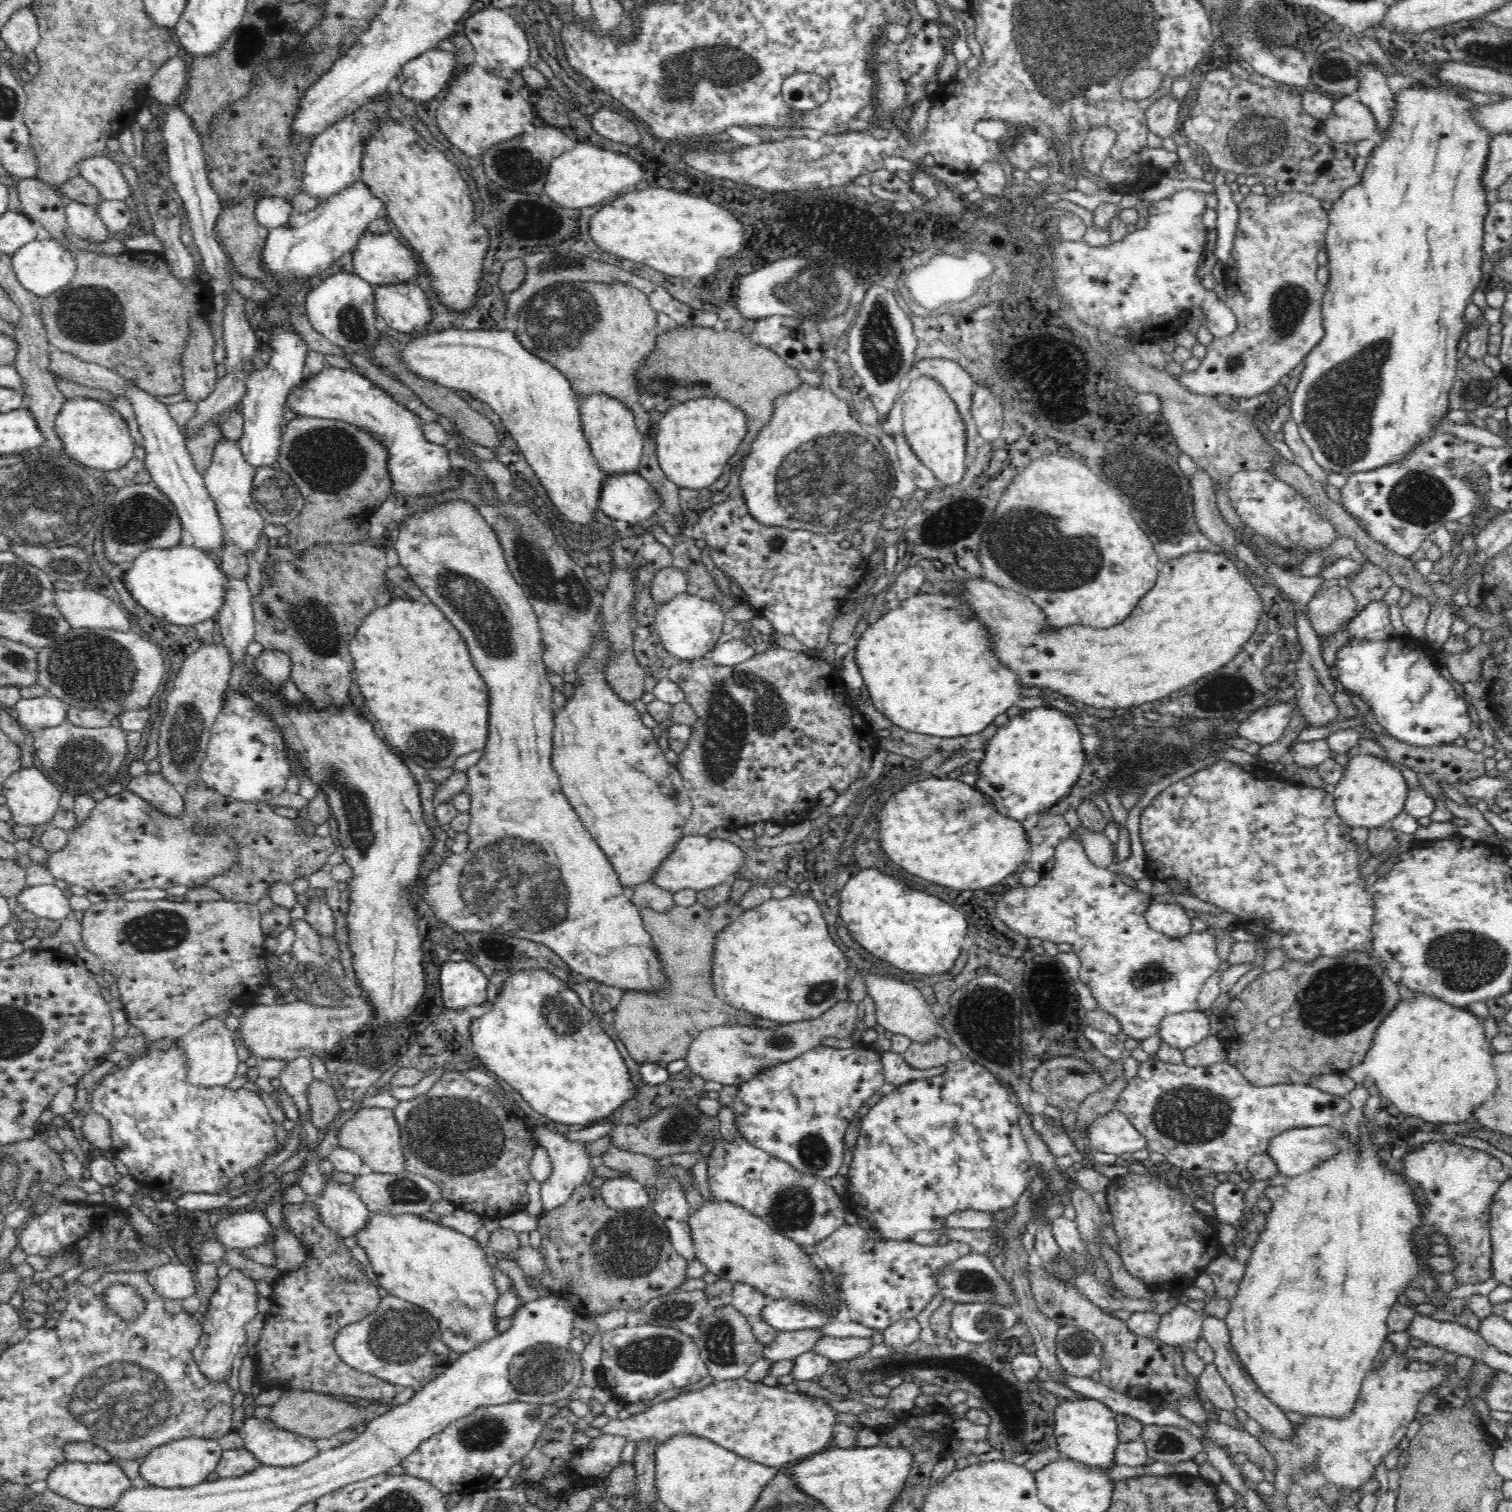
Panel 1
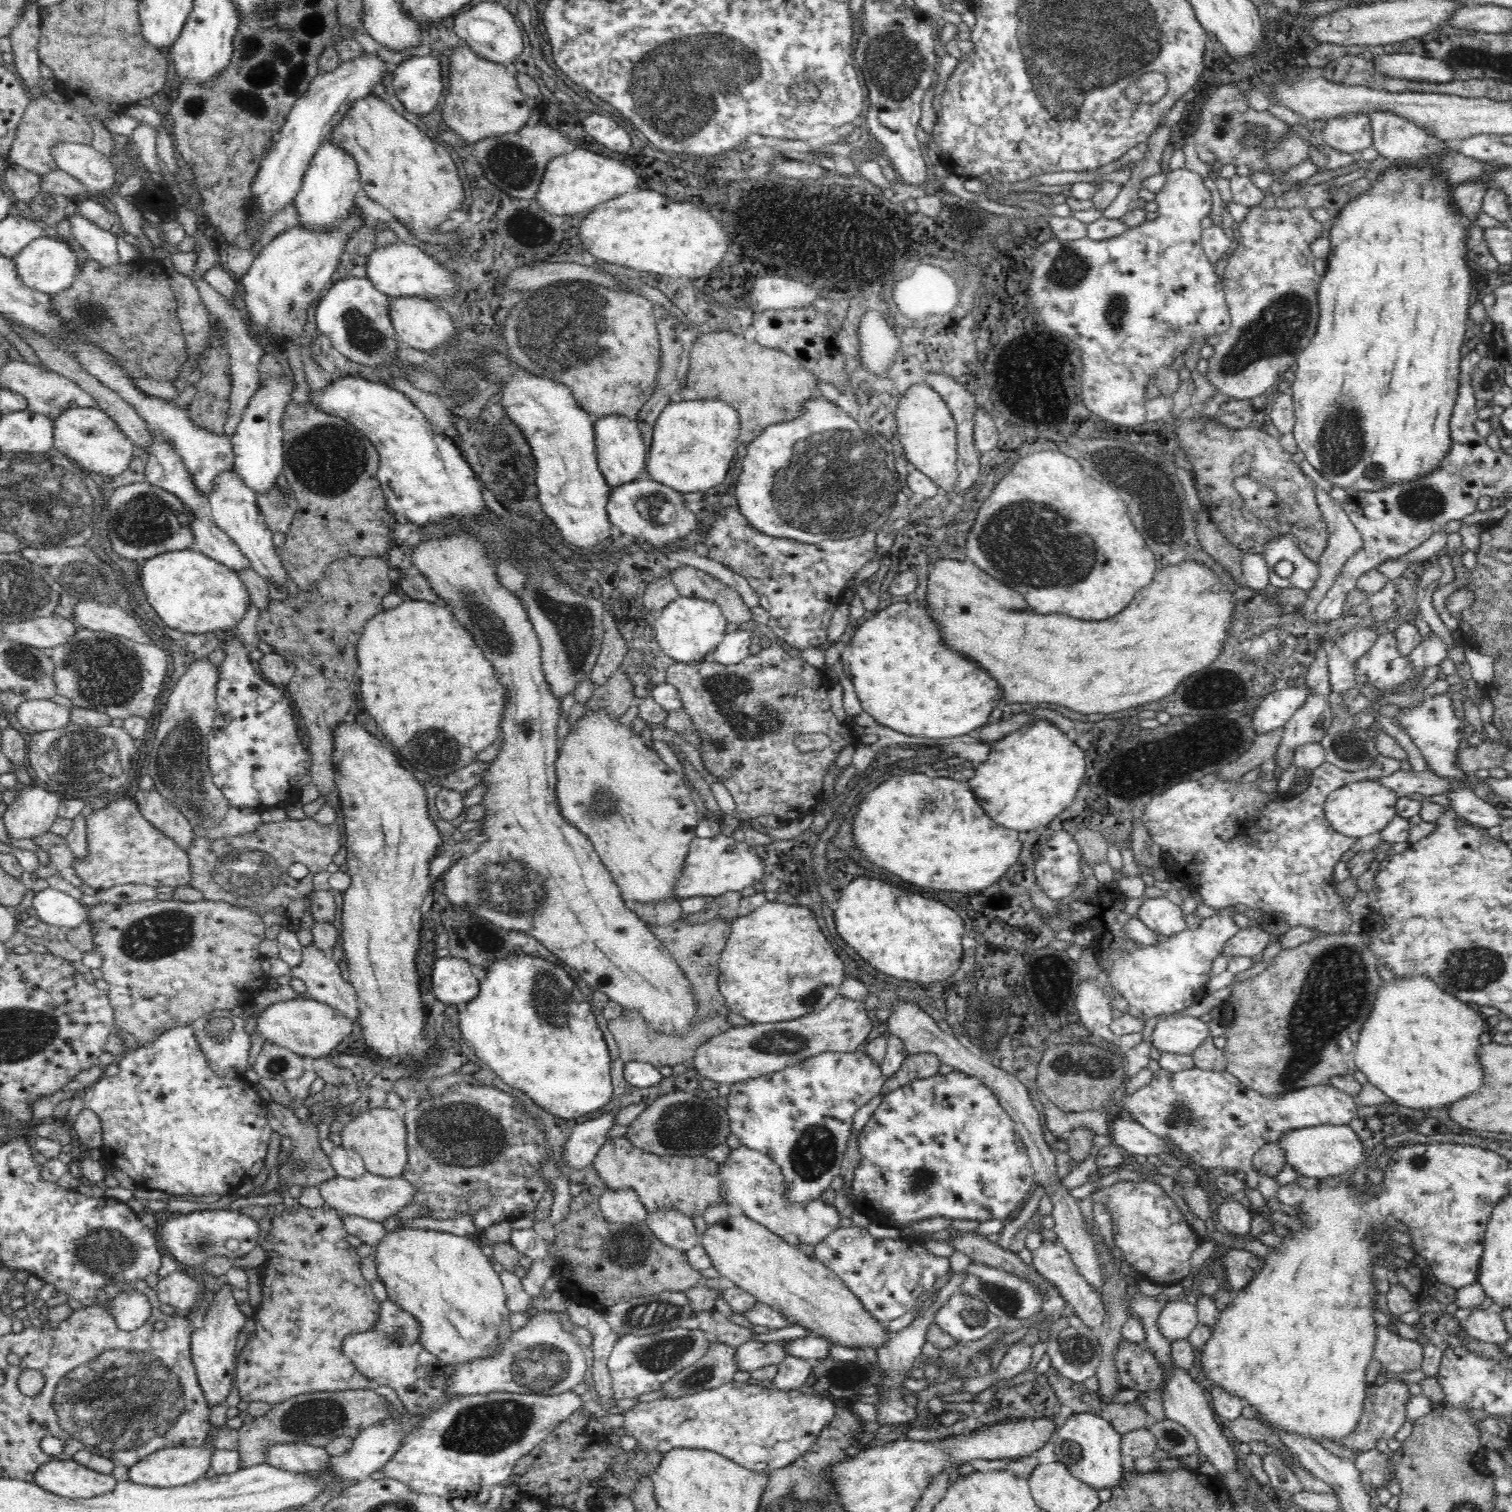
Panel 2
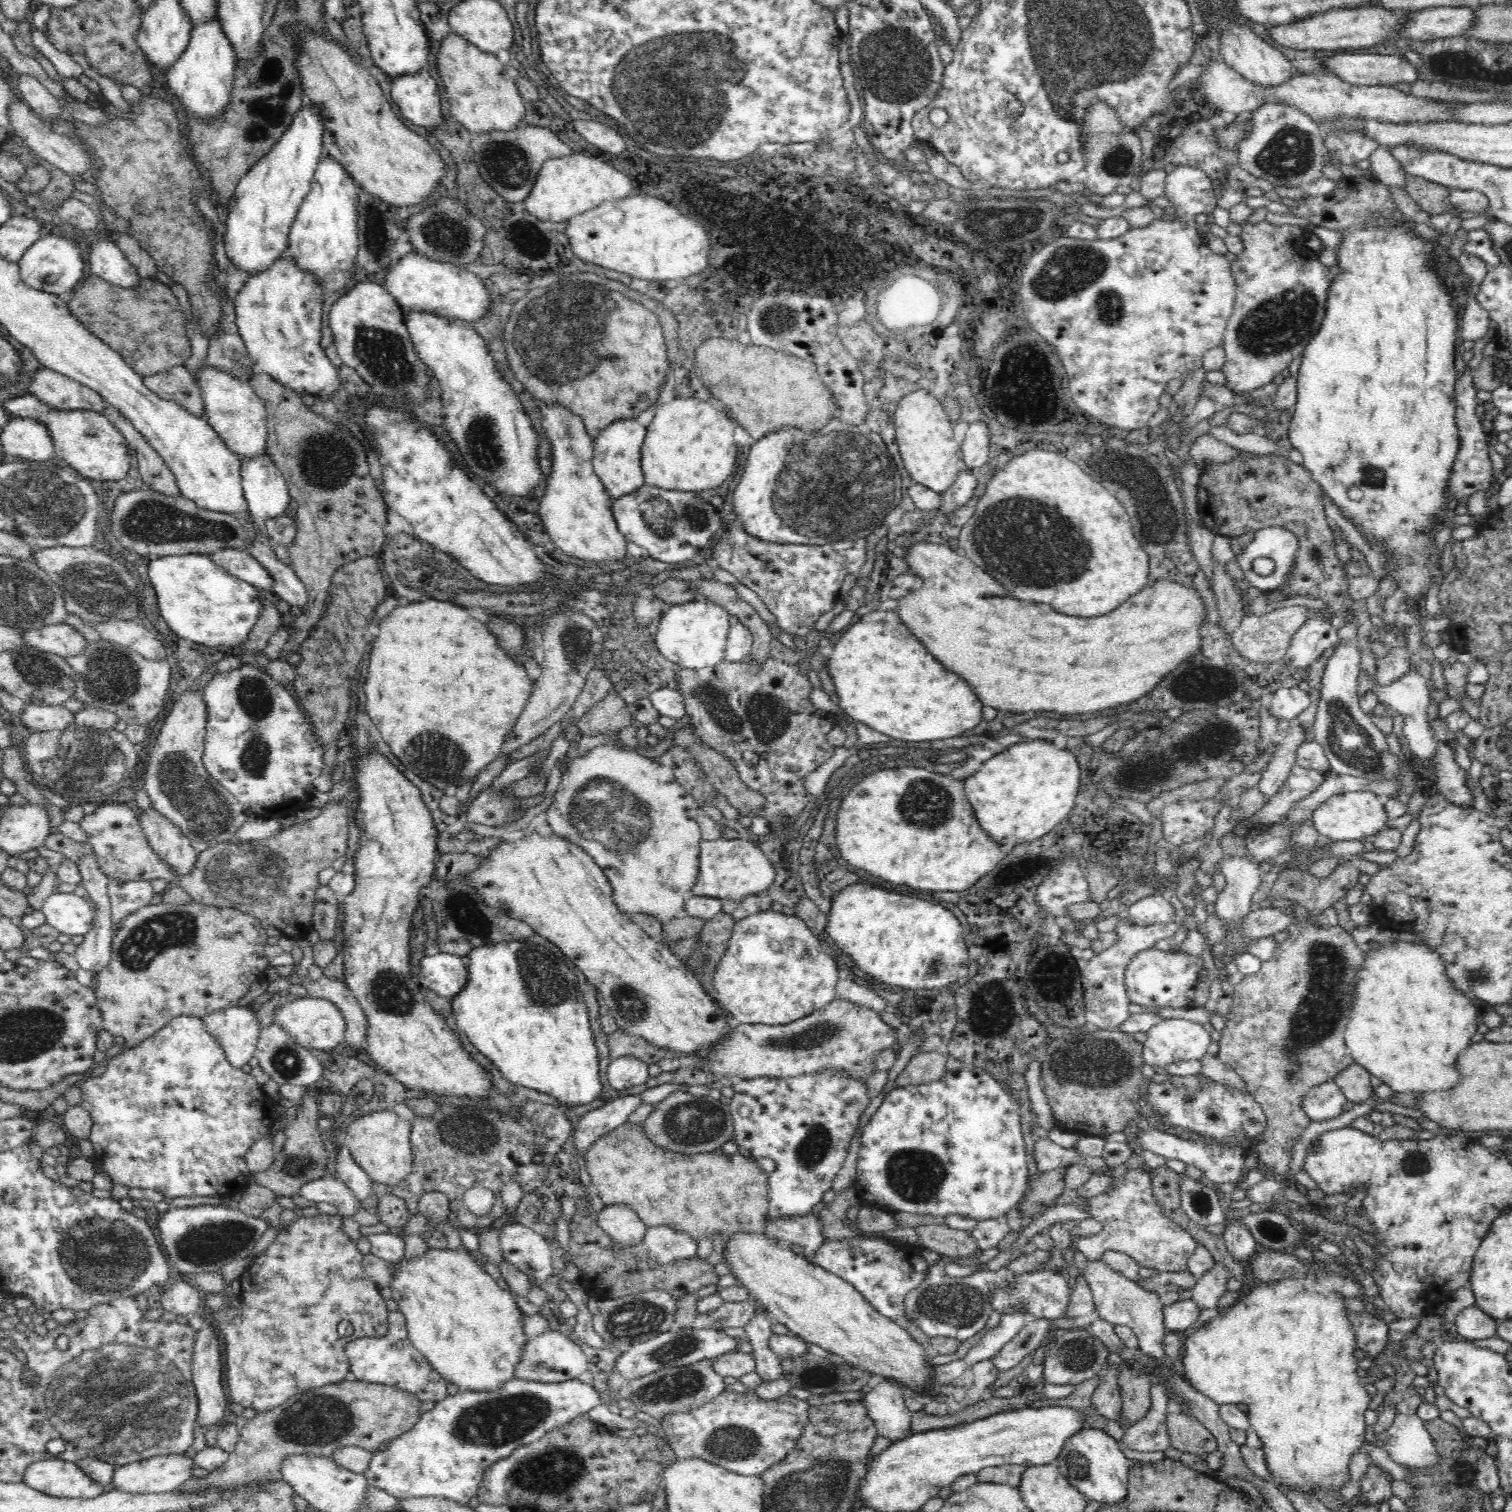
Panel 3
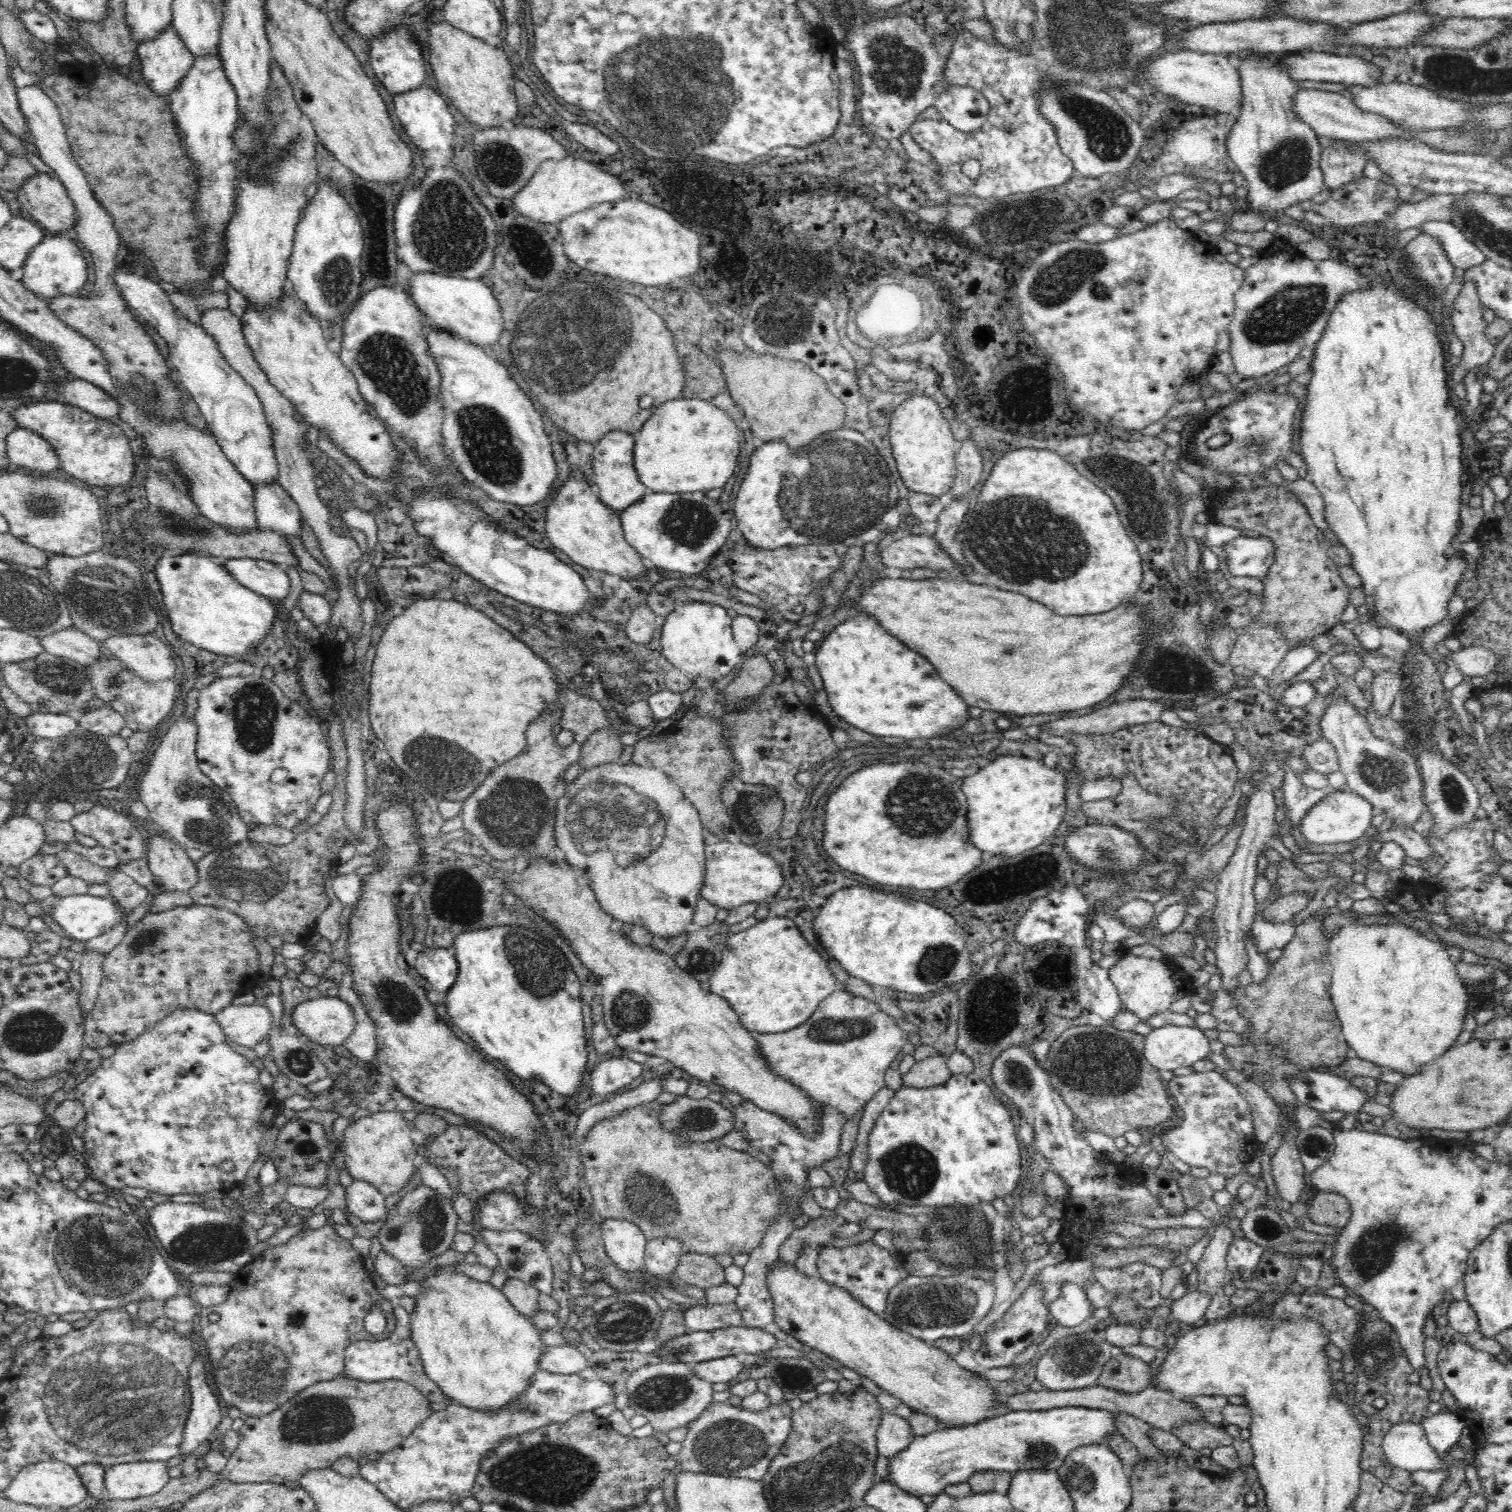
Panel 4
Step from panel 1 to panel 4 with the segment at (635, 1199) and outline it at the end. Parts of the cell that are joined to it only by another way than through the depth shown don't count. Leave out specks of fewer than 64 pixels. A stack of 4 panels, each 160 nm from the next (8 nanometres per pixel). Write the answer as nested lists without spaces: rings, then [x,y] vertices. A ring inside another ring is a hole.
[[[602,1219],[603,1245],[612,1262],[624,1272],[638,1272],[645,1266],[646,1237],[639,1226],[627,1220]]]

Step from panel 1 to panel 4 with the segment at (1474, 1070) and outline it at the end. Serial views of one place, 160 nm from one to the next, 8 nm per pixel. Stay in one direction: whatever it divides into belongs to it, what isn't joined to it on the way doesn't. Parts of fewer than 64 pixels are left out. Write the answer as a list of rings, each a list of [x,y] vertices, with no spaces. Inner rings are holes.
[[[1347,923],[1327,938],[1327,946],[1326,963],[1332,965],[1330,995],[1352,1055],[1380,1066],[1382,1073],[1396,1070],[1410,1076],[1454,1045],[1472,1002],[1468,982],[1458,976],[1440,940],[1430,940],[1419,929],[1402,924]]]

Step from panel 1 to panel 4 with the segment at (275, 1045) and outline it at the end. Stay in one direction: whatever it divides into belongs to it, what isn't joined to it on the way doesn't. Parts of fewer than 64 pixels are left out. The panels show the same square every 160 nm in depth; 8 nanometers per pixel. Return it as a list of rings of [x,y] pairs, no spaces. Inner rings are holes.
[[[313,996],[294,1009],[293,1030],[313,1045],[343,1045],[356,1029],[352,1007],[338,997]]]

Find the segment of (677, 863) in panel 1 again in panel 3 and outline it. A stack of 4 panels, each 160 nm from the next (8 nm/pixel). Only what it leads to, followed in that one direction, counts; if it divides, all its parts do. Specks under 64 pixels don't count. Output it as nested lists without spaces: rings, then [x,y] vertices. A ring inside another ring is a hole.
[[[723,837],[718,840],[702,839],[698,854],[698,880],[690,892],[708,898],[734,900],[739,904],[748,896],[764,896],[772,886],[775,874],[772,861],[757,847],[756,843],[746,839],[724,839]]]

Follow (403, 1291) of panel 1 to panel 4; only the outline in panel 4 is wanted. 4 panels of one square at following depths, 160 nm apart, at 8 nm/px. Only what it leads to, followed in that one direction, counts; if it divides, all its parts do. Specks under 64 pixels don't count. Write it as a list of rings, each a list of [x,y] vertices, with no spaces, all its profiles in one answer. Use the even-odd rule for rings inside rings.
[[[450,1265],[442,1267],[438,1274],[426,1277],[422,1280],[422,1283],[424,1291],[415,1297],[416,1306],[414,1308],[414,1318],[411,1319],[410,1334],[414,1344],[418,1347],[419,1355],[428,1378],[442,1389],[444,1396],[450,1398],[452,1403],[461,1404],[466,1408],[473,1408],[474,1410],[500,1410],[502,1406],[508,1406],[520,1394],[524,1394],[526,1388],[532,1382],[532,1376],[538,1372],[538,1362],[540,1362],[542,1352],[545,1350],[545,1346],[542,1344],[542,1337],[540,1337],[540,1330],[534,1326],[532,1320],[520,1314],[501,1289],[492,1286],[489,1282],[484,1283],[468,1277],[464,1273],[454,1270]]]

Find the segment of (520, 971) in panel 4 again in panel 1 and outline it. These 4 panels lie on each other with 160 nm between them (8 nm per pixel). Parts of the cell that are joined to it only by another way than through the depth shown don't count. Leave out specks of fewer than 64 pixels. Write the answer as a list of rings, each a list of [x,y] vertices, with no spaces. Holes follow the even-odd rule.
[[[444,962],[440,968],[440,992],[448,1008],[482,1005],[487,1000],[488,978],[470,962]],[[536,968],[510,974],[502,992],[490,1005],[490,1012],[472,1020],[470,1039],[474,1052],[488,1070],[522,1095],[535,1115],[543,1114],[555,1123],[590,1126],[641,1095],[641,1088],[634,1087],[615,1042],[602,1029],[600,1018],[568,984],[548,970]]]

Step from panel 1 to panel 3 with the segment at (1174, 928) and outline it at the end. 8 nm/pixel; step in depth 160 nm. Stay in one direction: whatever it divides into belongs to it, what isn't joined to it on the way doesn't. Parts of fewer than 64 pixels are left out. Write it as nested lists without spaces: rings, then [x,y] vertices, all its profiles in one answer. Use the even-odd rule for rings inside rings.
[[[1157,891],[1129,906],[1126,911],[1129,918],[1136,924],[1147,927],[1156,923],[1168,924],[1177,920],[1175,909],[1170,901],[1164,899]]]

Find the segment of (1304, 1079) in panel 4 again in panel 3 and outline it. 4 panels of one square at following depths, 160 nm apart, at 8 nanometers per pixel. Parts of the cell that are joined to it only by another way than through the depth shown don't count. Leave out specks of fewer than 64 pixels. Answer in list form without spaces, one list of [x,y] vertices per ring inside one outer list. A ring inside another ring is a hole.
[[[1334,1080],[1310,1088],[1302,1100],[1304,1114],[1310,1120],[1328,1120],[1342,1114],[1350,1107],[1346,1096]]]

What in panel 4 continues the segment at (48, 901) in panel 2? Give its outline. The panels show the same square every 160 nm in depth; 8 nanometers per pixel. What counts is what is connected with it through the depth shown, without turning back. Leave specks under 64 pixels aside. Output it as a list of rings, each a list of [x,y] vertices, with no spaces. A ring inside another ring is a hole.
[[[84,893],[58,898],[51,915],[73,940],[89,941],[118,926],[124,913],[109,896]]]

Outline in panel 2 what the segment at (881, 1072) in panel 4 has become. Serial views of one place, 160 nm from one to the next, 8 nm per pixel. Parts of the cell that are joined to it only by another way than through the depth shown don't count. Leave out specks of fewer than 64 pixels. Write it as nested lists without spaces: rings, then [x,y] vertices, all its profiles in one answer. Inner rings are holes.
[[[837,997],[826,1008],[822,1008],[818,1012],[810,1012],[807,1016],[802,1016],[802,1018],[795,1020],[778,1023],[753,1022],[748,1024],[748,1026],[733,1026],[727,1032],[706,1040],[696,1050],[694,1068],[700,1075],[713,1080],[713,1082],[732,1086],[738,1082],[744,1082],[743,1080],[780,1072],[780,1070],[784,1070],[788,1066],[794,1066],[794,1064],[798,1064],[798,1062],[802,1062],[806,1058],[822,1054],[822,1052],[856,1052],[861,1044],[868,1043],[868,1035],[874,1028],[873,1021],[868,1018],[866,1009],[864,1002]]]

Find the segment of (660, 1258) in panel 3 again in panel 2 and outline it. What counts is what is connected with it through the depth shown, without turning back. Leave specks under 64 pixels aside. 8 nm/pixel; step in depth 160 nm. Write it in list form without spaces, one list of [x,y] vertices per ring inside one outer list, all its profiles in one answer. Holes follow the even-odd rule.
[[[664,1208],[664,1210],[647,1214],[645,1223],[648,1230],[658,1237],[660,1243],[672,1248],[687,1253],[700,1245],[700,1237],[696,1235],[692,1218],[683,1212]]]

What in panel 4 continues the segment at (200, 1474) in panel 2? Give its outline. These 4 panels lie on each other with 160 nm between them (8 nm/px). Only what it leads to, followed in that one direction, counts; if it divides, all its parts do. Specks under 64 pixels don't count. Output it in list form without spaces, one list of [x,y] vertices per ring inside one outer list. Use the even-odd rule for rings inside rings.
[[[166,1461],[124,1463],[107,1468],[106,1498],[128,1501],[158,1494],[171,1480],[169,1469]]]

